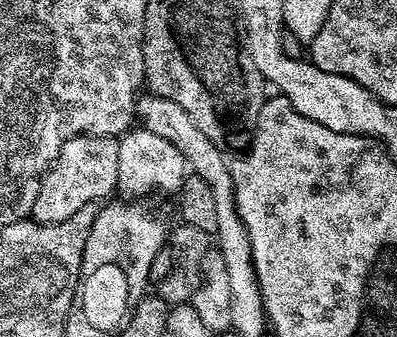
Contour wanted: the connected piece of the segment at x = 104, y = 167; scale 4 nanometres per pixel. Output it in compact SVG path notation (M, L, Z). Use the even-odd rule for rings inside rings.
M81 134L65 142L60 148L57 160L42 177L36 204L32 204L30 209L33 221L56 224L60 220L68 220L68 216L80 212L80 208L109 199L113 195L110 193L118 190L118 143L117 137L95 134Z

